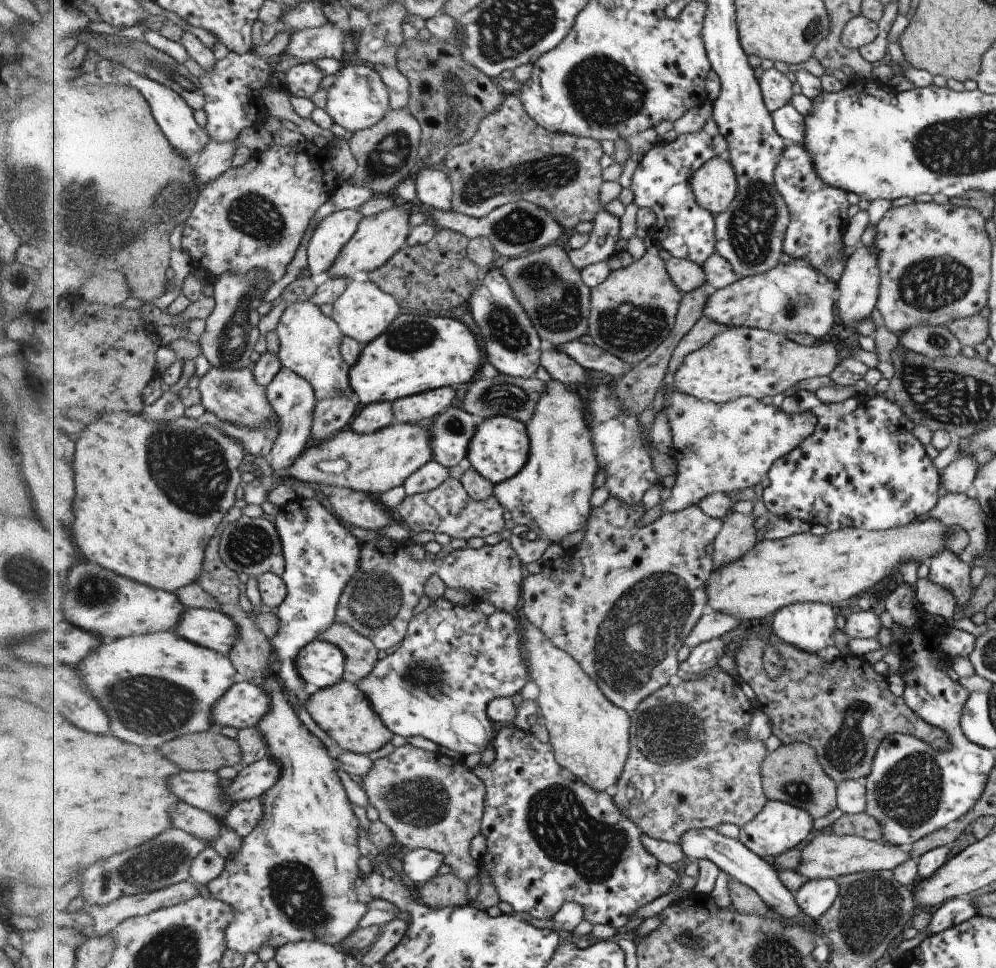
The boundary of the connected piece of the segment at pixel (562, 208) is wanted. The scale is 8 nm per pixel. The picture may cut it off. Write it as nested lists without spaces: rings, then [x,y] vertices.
[[[508,93],[497,112],[486,116],[480,132],[465,144],[456,146],[445,158],[446,173],[454,188],[453,211],[482,219],[500,206],[526,200],[551,212],[566,233],[581,222],[594,221],[603,210],[601,186],[605,184],[601,158],[605,156],[603,144],[594,138],[547,130],[525,110],[518,93]]]

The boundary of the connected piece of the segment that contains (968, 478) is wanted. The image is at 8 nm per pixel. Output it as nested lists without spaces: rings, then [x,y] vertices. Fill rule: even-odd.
[[[956,456],[939,471],[939,484],[949,493],[969,495],[972,492],[973,477],[978,469],[971,456]]]

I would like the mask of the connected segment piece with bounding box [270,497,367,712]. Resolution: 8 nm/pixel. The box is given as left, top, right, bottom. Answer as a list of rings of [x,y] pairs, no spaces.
[[[297,498],[279,510],[274,518],[282,538],[286,569],[282,574],[288,588],[288,595],[278,607],[279,634],[270,640],[273,651],[279,658],[279,680],[286,689],[291,706],[299,712],[309,702],[313,688],[297,672],[297,656],[309,642],[317,638],[336,620],[336,612],[351,578],[361,572],[363,542],[352,536],[343,522],[329,512],[319,500]]]

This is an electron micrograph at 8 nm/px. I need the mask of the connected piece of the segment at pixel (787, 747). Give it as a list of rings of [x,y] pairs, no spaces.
[[[807,742],[781,744],[768,752],[762,763],[764,789],[768,800],[779,800],[802,807],[811,818],[821,818],[829,814],[837,805],[837,784],[823,770],[818,762],[818,754]]]

